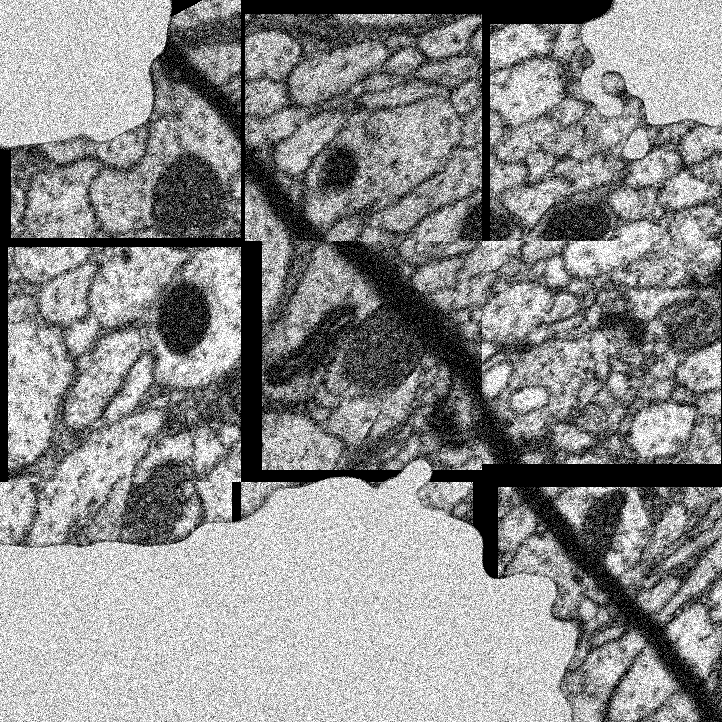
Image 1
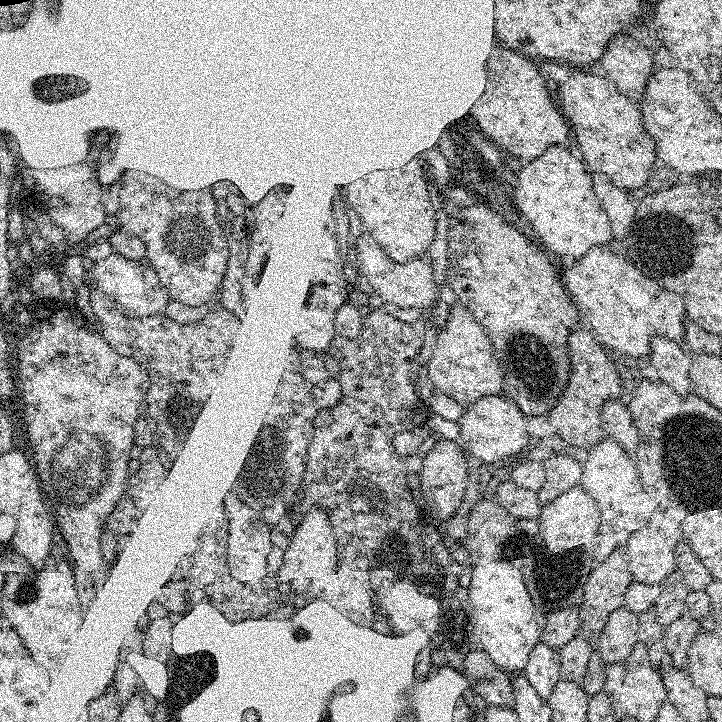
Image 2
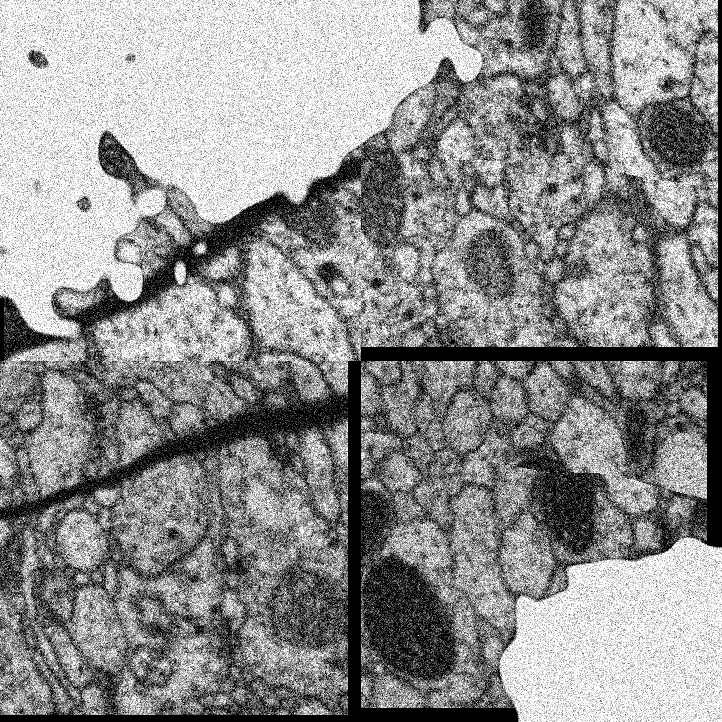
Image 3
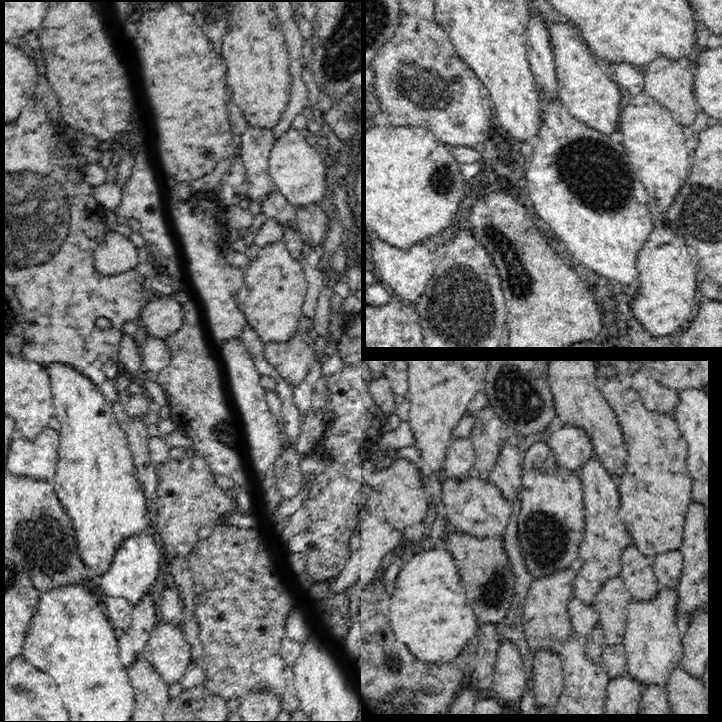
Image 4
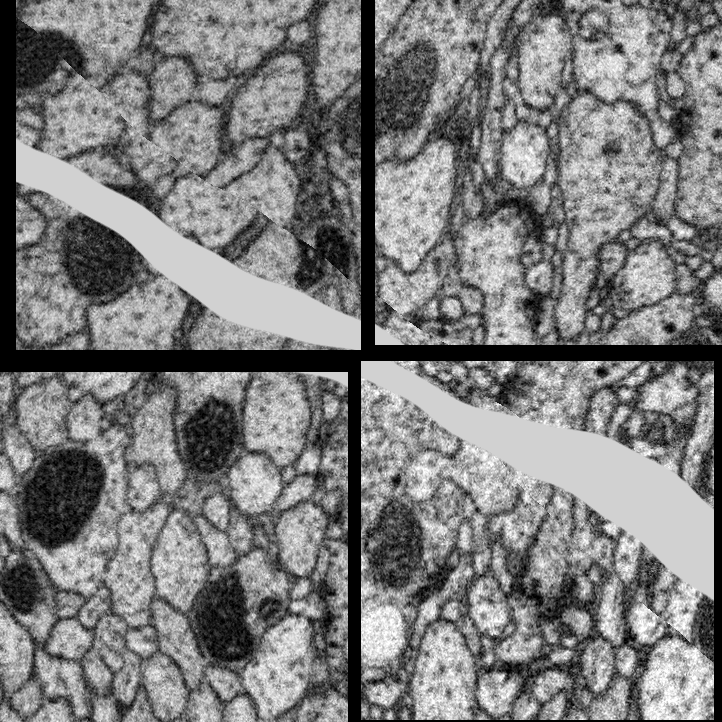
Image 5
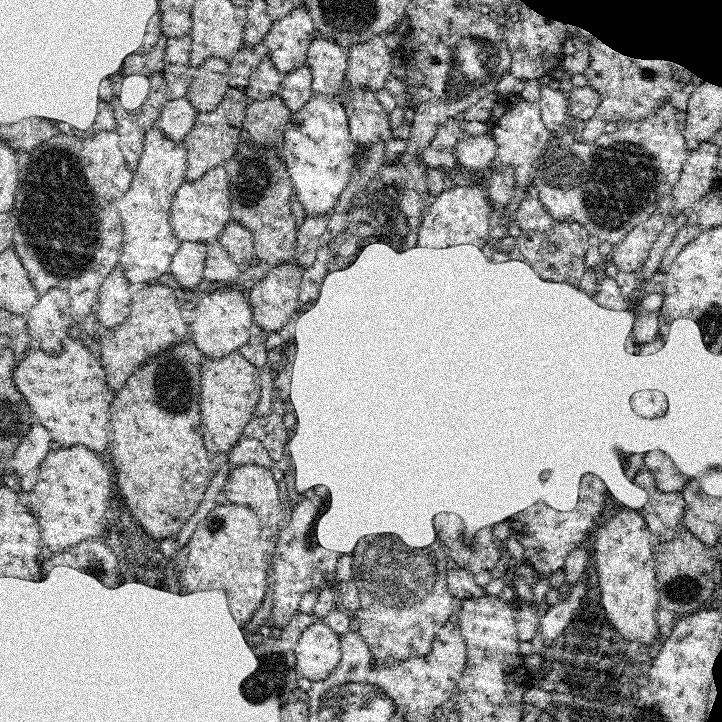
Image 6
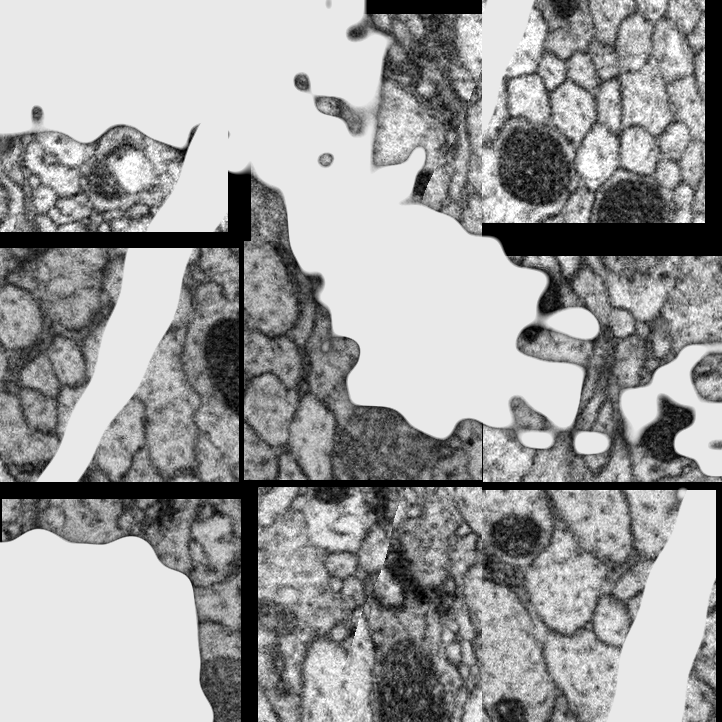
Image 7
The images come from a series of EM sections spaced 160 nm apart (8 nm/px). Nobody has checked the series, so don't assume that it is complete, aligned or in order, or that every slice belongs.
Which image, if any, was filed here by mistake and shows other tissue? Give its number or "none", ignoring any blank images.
none

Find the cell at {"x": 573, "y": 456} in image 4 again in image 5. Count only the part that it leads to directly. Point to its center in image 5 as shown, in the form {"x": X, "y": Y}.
{"x": 143, "y": 490}

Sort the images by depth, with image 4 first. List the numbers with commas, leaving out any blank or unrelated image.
4, 1, 5, 3, 2, 6, 7

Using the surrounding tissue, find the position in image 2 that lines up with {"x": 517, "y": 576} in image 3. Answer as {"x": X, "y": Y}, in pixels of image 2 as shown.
{"x": 592, "y": 515}

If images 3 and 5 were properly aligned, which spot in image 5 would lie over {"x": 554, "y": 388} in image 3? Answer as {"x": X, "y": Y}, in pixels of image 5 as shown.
{"x": 251, "y": 716}

